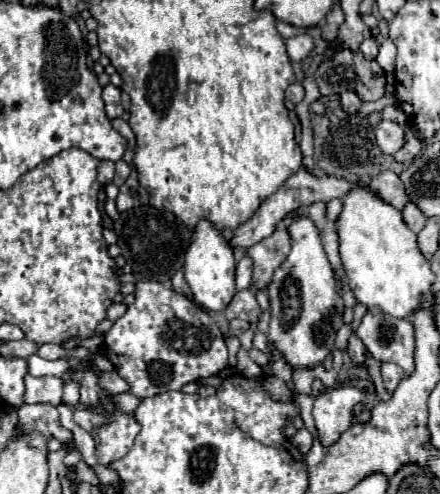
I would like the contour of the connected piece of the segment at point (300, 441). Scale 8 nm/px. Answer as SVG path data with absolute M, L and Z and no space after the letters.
M297 430L297 434L291 438L291 442L301 450L301 454L307 454L307 452L309 452L309 448L311 448L313 438L311 438L309 430Z

